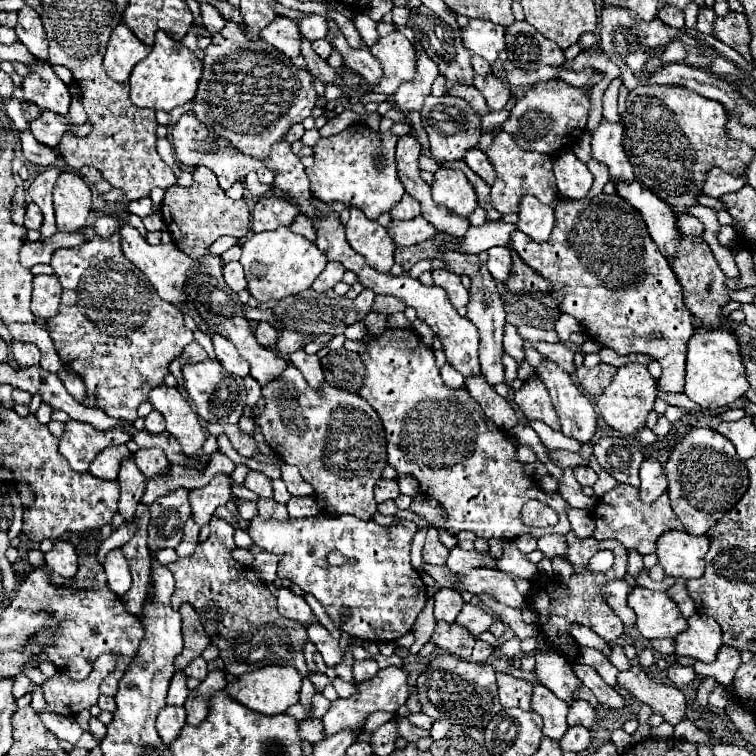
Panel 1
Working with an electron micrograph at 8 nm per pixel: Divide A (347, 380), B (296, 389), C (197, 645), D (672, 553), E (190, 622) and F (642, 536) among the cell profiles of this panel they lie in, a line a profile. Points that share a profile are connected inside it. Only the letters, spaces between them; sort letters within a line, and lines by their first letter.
A
B
C E
D
F

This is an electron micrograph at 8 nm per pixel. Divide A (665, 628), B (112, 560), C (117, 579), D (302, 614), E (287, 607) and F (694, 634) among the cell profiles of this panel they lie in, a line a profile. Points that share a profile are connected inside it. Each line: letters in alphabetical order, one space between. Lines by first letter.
A
B C
D E
F

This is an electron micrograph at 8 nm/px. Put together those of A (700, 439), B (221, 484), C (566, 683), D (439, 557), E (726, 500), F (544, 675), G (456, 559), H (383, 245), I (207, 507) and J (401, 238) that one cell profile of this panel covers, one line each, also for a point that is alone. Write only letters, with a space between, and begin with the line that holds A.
A E
B I
C F
D
G
H
J

